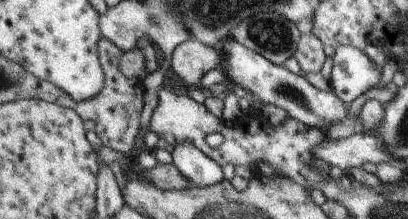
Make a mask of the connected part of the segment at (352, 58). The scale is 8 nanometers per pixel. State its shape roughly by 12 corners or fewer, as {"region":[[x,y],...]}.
{"region":[[363,49],[336,51],[331,90],[348,106],[381,86]]}

